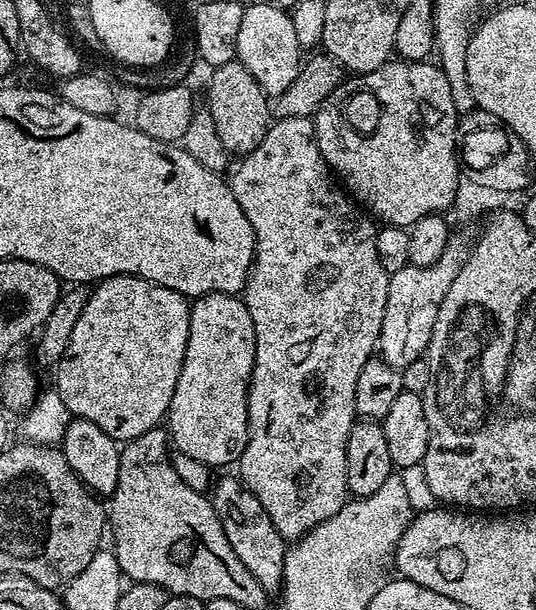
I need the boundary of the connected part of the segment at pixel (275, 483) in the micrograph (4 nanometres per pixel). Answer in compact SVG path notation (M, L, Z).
M305 116L276 118L268 126L261 145L257 145L257 149L242 156L238 163L239 168L235 172L234 170L230 172L229 182L233 197L237 197L237 205L241 205L245 217L249 217L249 225L253 225L255 238L255 259L247 275L247 284L241 292L243 303L249 309L249 317L253 317L255 356L251 384L247 387L247 444L237 464L237 475L251 490L253 497L261 501L277 533L281 533L283 539L294 541L300 539L302 535L309 534L317 525L321 525L321 521L329 521L329 517L333 517L333 513L340 511L349 501L345 477L345 453L351 427L357 421L355 414L357 376L361 374L361 369L365 369L365 365L376 354L379 346L381 321L385 317L385 301L389 297L389 273L385 265L381 265L381 257L377 257L375 236L377 227L372 216L360 210L344 194L340 184L333 178L333 172L323 160L323 154L315 140L315 124L310 118Z

